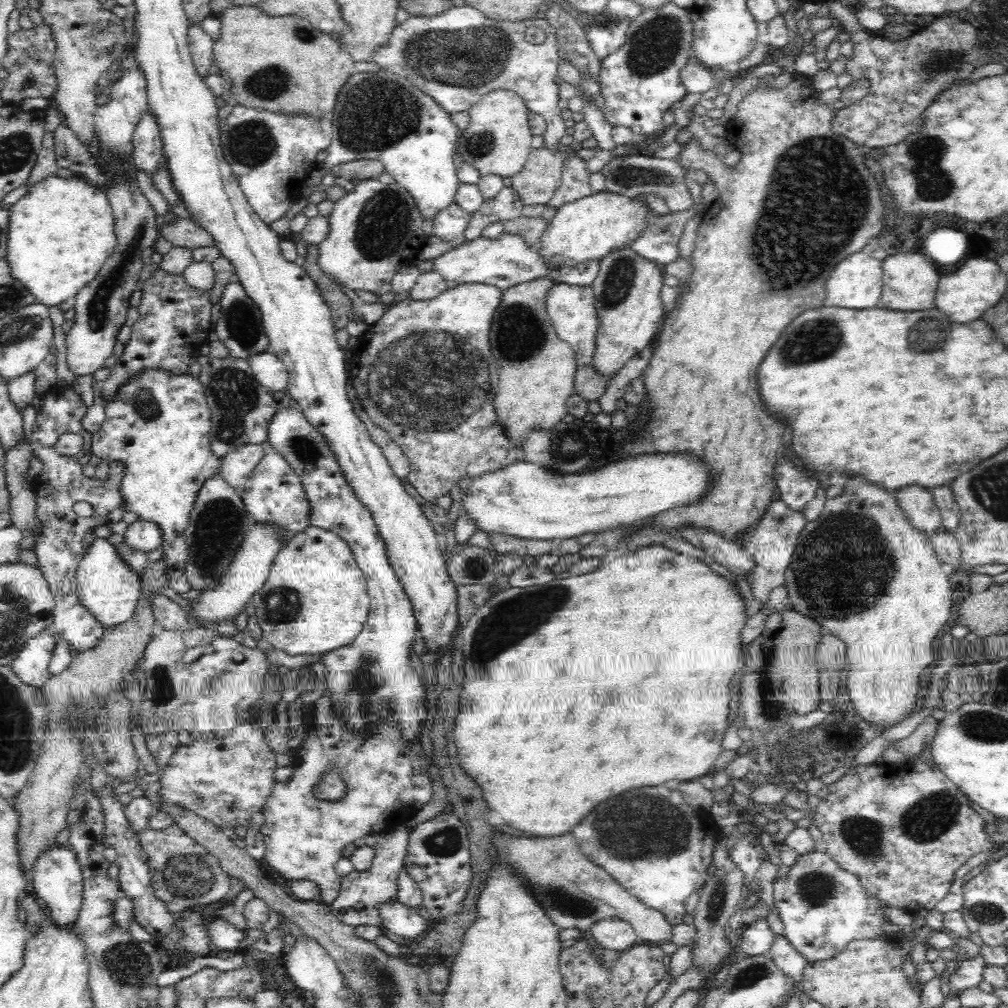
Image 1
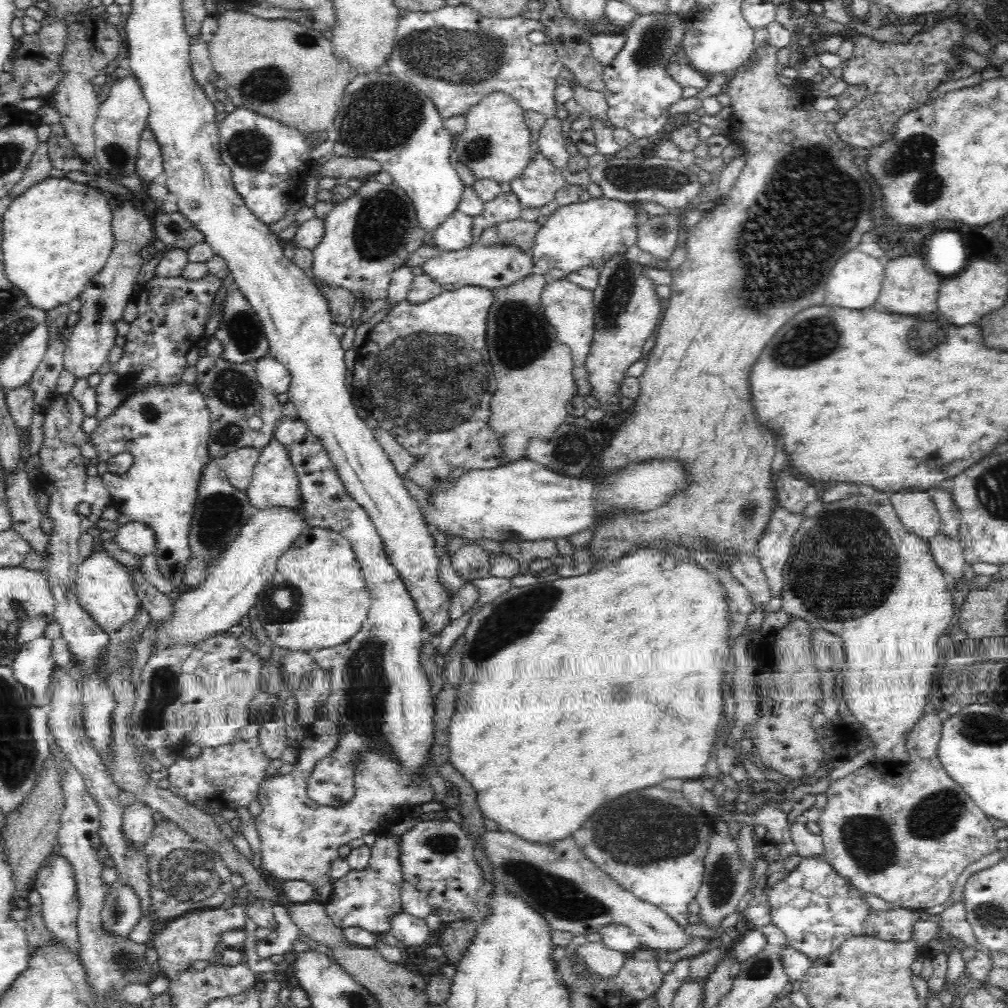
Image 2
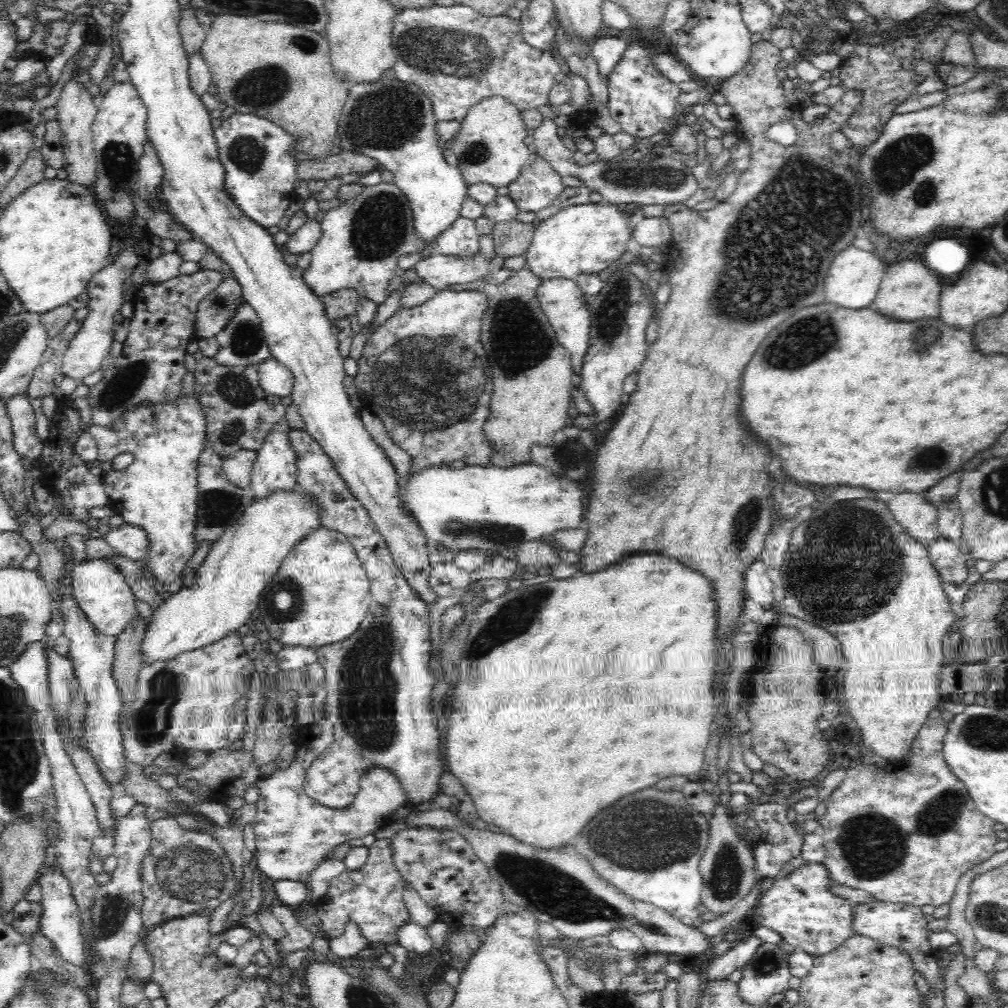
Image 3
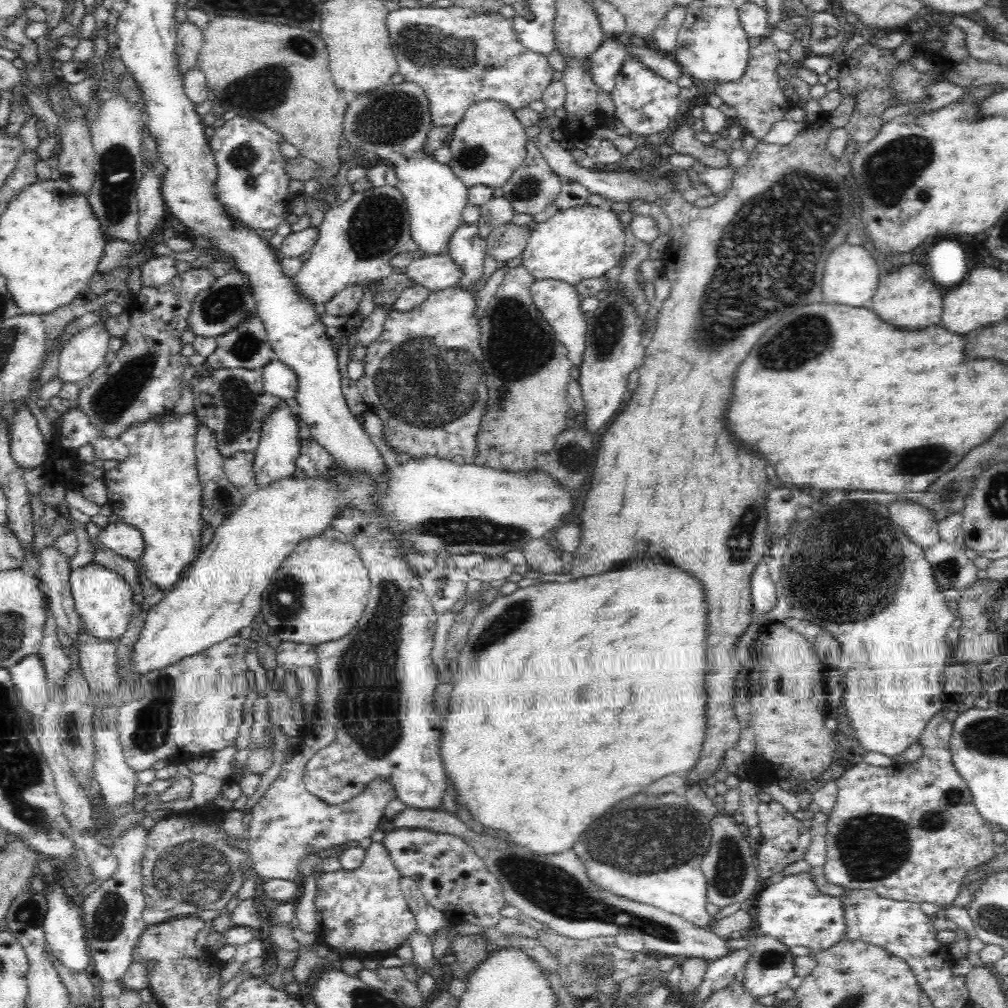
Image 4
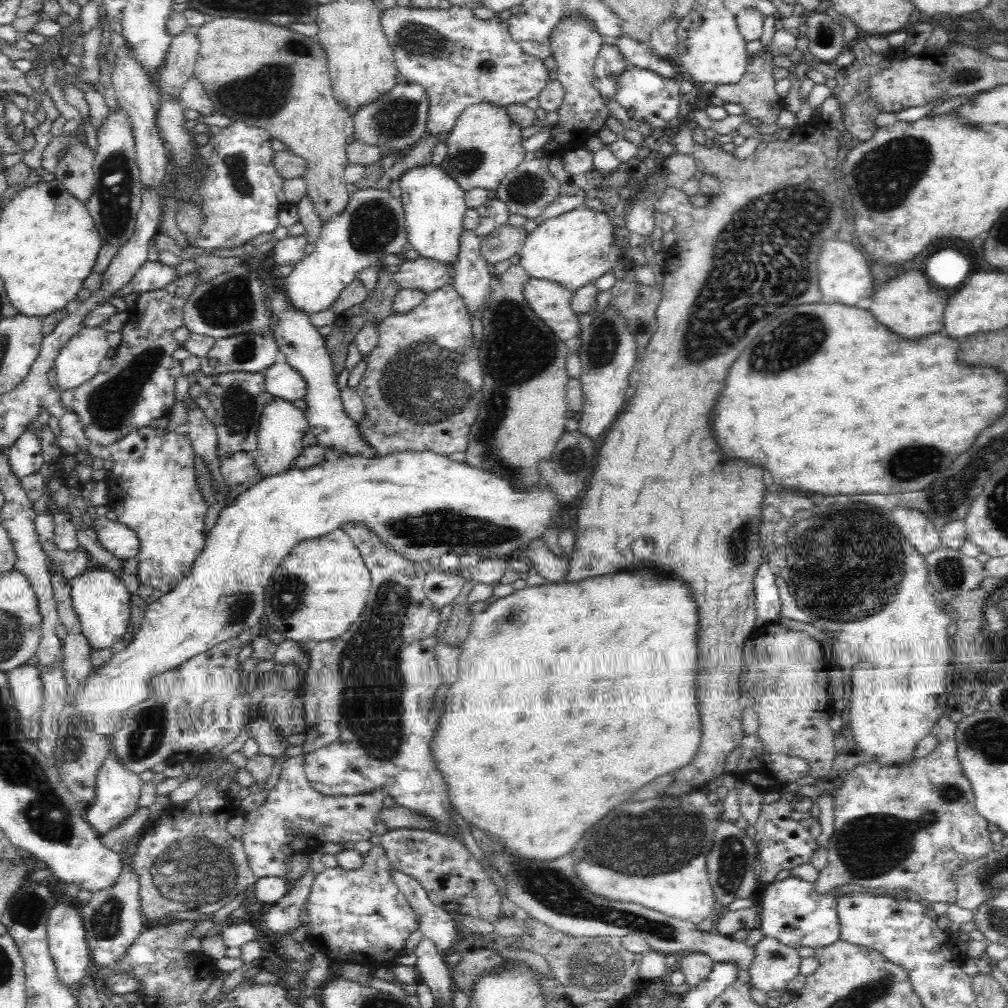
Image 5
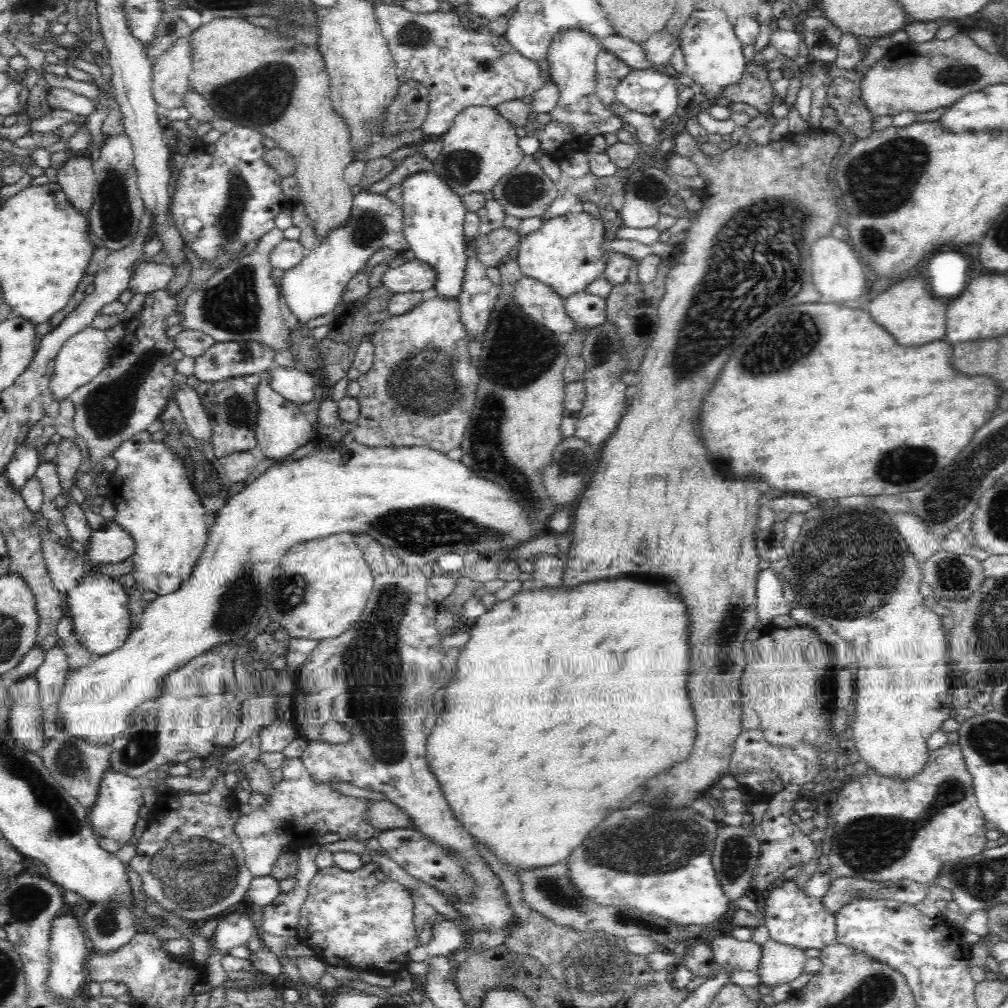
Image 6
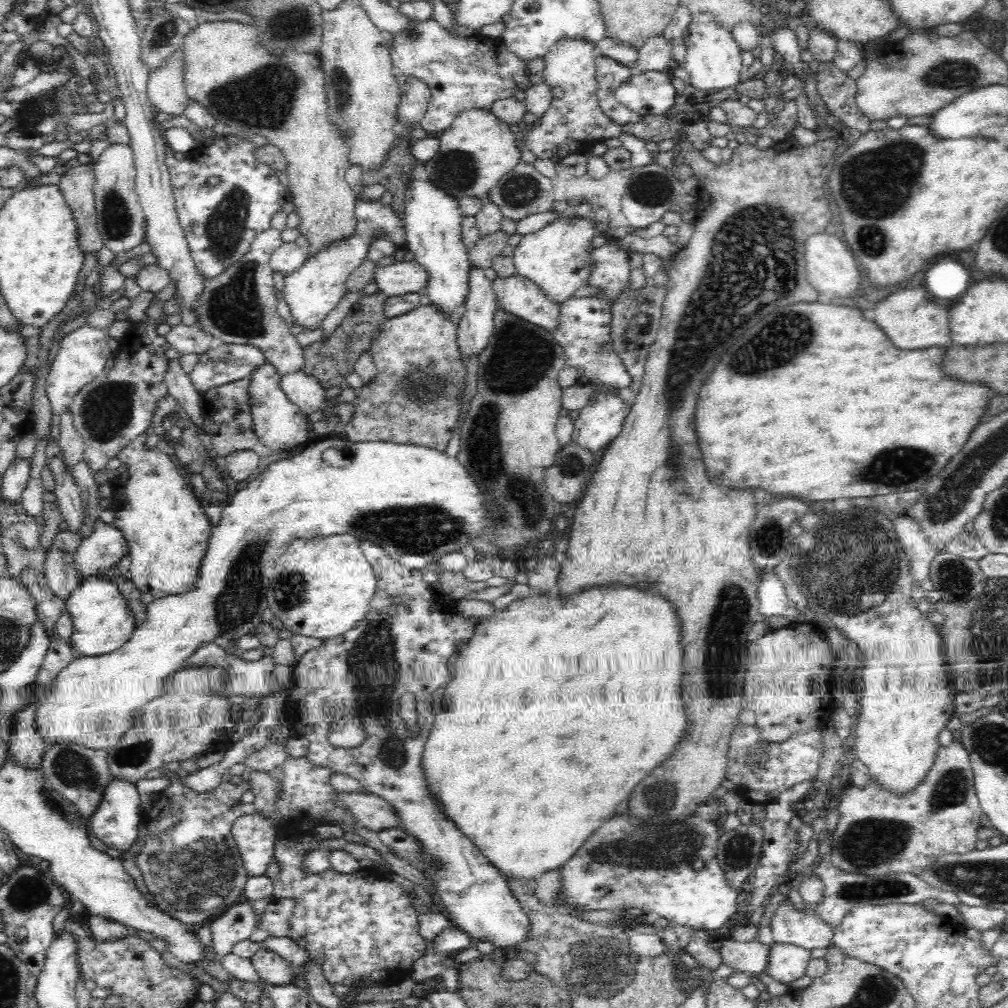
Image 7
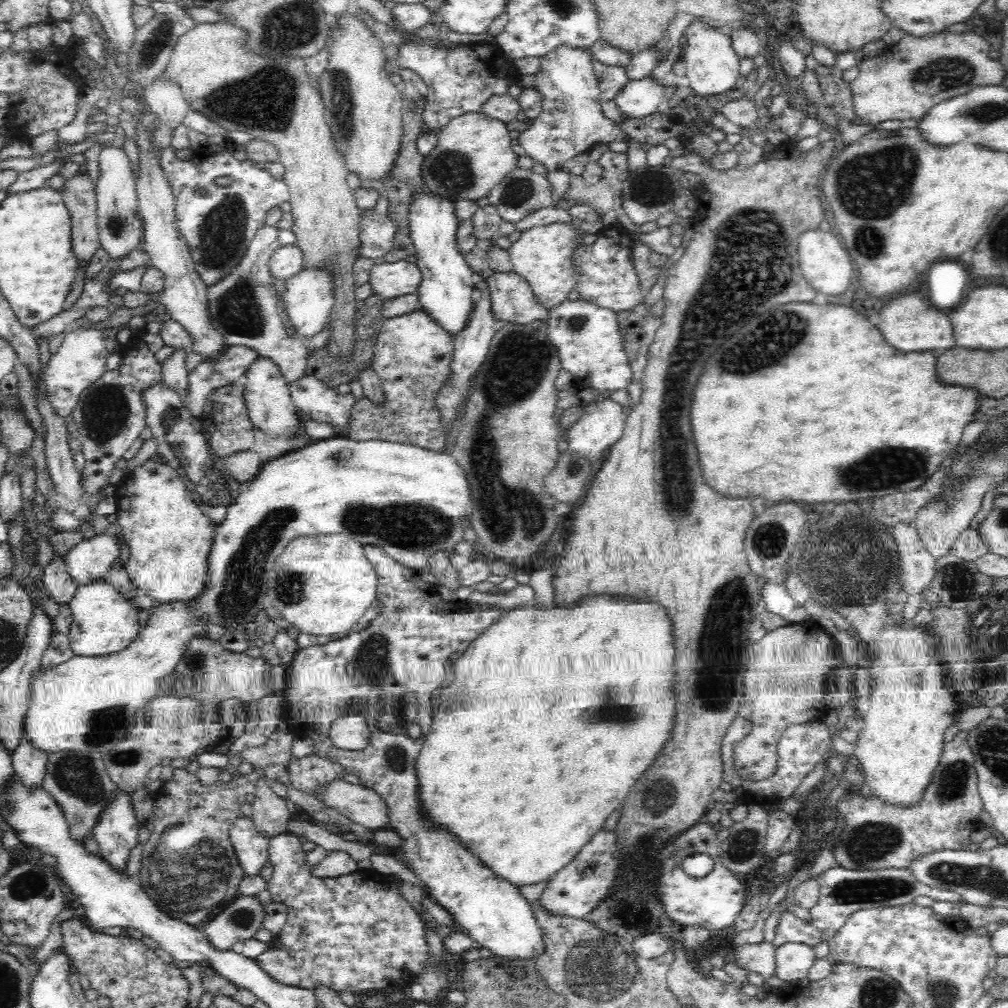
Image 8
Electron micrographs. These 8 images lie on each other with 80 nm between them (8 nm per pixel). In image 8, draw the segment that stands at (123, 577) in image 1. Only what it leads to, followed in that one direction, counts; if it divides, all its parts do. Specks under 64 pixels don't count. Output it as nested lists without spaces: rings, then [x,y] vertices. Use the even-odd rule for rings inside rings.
[[[104,580],[80,586],[68,605],[73,621],[67,634],[70,648],[76,656],[100,657],[118,653],[128,648],[142,629],[138,623],[136,608]]]

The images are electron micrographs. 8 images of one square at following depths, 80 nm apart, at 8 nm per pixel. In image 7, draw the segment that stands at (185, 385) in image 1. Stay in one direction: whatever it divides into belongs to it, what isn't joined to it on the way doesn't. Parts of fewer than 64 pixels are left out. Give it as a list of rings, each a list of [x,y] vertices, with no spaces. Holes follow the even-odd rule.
[[[146,433],[134,438],[127,448],[124,448],[124,451],[121,451],[118,454],[118,459],[124,464],[127,465],[127,470],[124,474],[121,474],[112,483],[112,490],[115,493],[112,496],[113,510],[116,512],[115,519],[113,520],[112,525],[116,527],[124,537],[126,541],[129,554],[128,557],[131,560],[129,571],[130,571],[130,580],[138,587],[138,590],[144,594],[151,594],[156,599],[164,599],[172,596],[186,595],[192,590],[195,589],[196,582],[198,582],[198,576],[200,576],[200,566],[202,566],[202,560],[204,560],[204,554],[206,554],[206,548],[208,548],[208,542],[213,528],[213,523],[206,516],[206,513],[202,510],[200,503],[196,500],[192,491],[188,488],[188,480],[183,477],[179,471],[179,467],[168,457],[168,455],[162,453],[158,448],[149,450],[145,446],[145,442],[148,435]]]

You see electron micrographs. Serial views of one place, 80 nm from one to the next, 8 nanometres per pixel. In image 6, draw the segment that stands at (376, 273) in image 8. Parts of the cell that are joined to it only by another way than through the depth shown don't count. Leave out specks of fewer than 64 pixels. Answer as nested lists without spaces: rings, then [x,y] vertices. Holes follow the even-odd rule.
[[[417,259],[389,265],[381,278],[381,284],[392,295],[406,292],[422,293],[432,288],[434,281],[435,272]]]

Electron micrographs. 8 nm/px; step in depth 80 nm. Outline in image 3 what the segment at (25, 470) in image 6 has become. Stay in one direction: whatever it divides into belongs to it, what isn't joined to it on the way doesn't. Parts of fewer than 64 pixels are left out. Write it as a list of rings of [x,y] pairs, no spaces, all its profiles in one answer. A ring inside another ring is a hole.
[[[12,398],[5,403],[5,407],[11,420],[14,451],[22,460],[38,462],[43,454],[44,441],[40,440],[36,432],[36,416],[29,398]]]

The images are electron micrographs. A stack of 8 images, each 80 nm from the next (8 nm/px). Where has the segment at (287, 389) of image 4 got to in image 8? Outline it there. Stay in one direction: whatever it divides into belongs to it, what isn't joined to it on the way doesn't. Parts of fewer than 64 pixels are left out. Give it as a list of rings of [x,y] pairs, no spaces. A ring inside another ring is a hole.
[[[313,377],[289,384],[293,405],[314,422],[332,424],[338,435],[344,435],[355,399],[352,394],[338,394]]]

